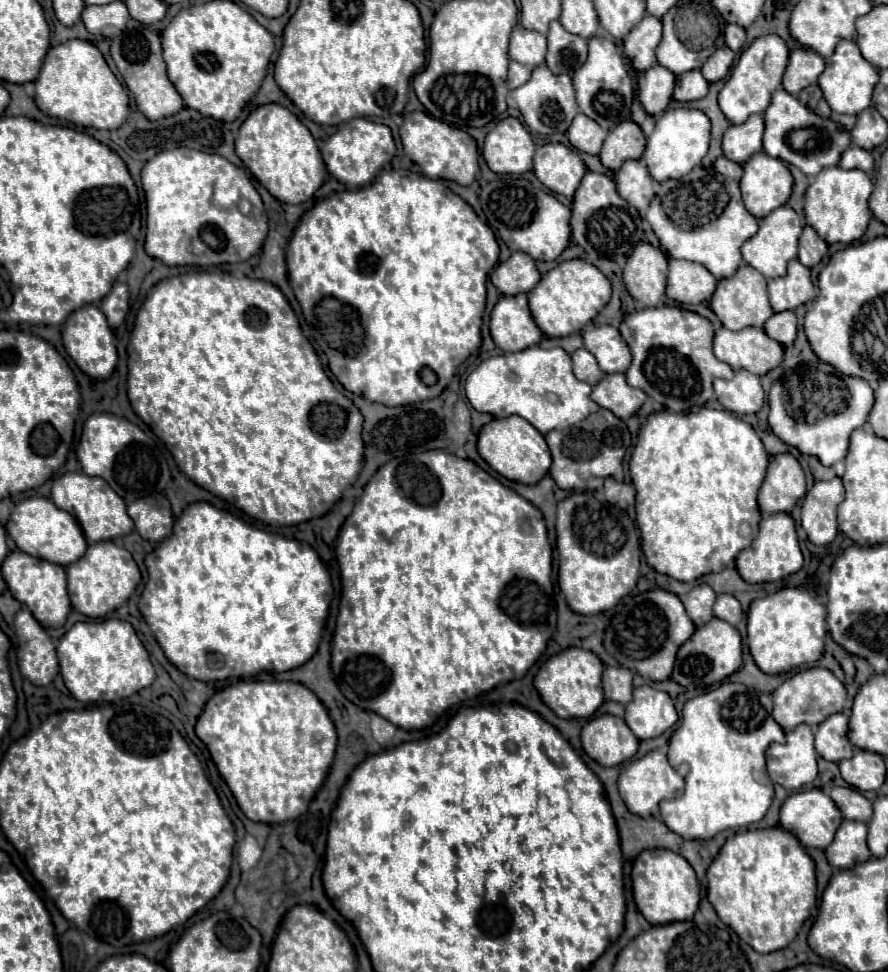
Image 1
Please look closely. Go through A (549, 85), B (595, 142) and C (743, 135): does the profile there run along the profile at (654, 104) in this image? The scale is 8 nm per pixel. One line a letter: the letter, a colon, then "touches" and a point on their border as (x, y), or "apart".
A: apart
B: apart
C: apart

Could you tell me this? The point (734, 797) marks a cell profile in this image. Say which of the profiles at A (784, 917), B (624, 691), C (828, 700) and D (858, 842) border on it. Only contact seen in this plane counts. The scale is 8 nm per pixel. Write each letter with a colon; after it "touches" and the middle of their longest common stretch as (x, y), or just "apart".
A: touches (742, 828)
B: apart
C: touches (772, 714)
D: apart

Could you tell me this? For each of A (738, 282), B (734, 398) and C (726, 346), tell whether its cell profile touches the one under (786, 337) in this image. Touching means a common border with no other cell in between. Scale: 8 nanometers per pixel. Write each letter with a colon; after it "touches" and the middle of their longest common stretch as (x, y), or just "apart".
A: touches (767, 319)
B: apart
C: touches (773, 338)

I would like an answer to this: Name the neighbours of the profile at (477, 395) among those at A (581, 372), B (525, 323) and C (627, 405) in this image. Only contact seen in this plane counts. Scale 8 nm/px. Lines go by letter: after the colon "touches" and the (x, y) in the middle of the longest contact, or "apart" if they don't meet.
A: touches (575, 375)
B: touches (521, 349)
C: touches (592, 398)

